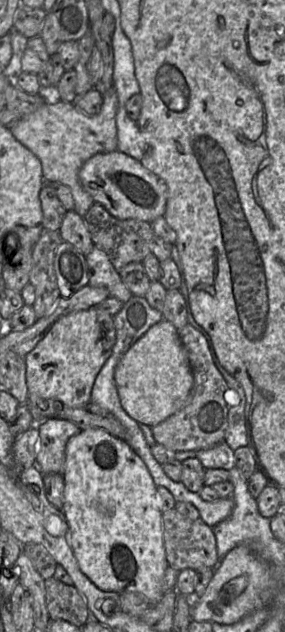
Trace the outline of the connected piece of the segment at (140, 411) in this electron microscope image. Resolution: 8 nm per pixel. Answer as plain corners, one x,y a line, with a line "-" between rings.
162,319
151,326
120,358
114,371
120,404
139,424
156,426
188,401
193,386
193,373
179,332

